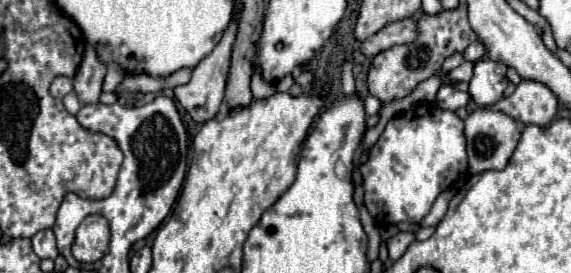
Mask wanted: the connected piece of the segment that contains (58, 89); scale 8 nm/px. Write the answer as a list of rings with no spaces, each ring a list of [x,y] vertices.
[[[60,75],[60,77],[56,77],[54,81],[52,81],[52,87],[50,87],[50,93],[54,95],[54,97],[58,97],[58,99],[62,99],[66,93],[70,93],[74,87],[72,87],[72,77],[64,77],[64,75]]]

